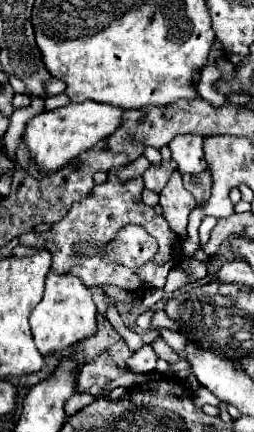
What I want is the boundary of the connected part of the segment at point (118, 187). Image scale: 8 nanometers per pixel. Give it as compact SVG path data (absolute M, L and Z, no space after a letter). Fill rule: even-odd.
M108 172L108 180L104 184L96 184L92 192L84 200L74 204L60 222L54 222L48 232L22 234L20 242L26 246L36 246L36 242L44 242L42 246L46 246L52 252L52 270L70 272L78 276L86 286L112 284L128 292L138 292L146 288L164 288L168 270L180 264L182 260L182 242L180 236L174 236L170 224L166 224L166 220L158 216L154 208L142 202L142 190L144 190L142 176L122 182L116 176L116 172ZM126 224L144 226L160 246L156 256L140 268L122 268L122 264L110 264L102 260L106 244L118 234L118 228L124 228Z

